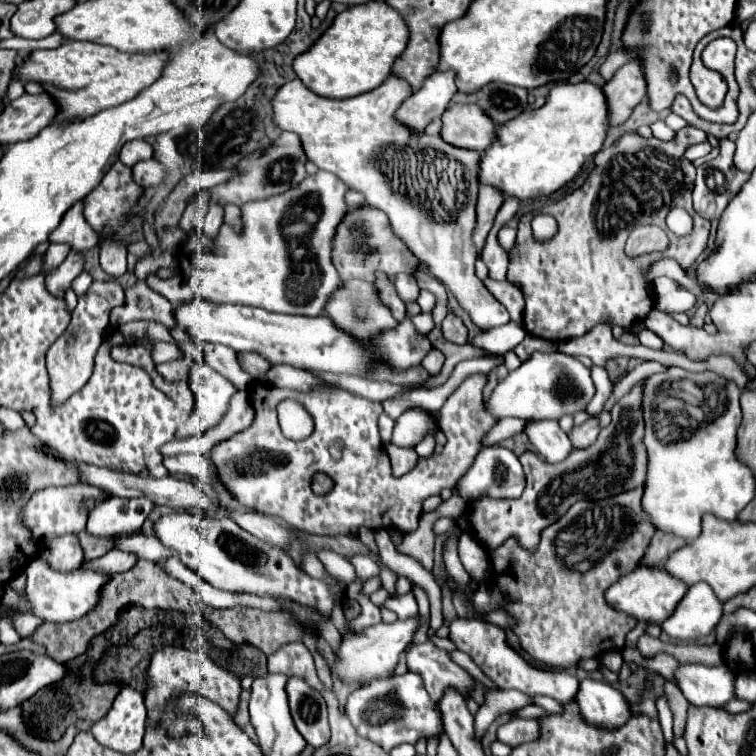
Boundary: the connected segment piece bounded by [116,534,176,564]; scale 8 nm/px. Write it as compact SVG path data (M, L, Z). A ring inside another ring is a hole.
M136 534L130 538L118 538L116 548L126 548L128 552L138 552L138 556L142 556L154 564L160 564L160 562L176 556L176 552L172 548L166 548L158 540L148 538L144 534Z

